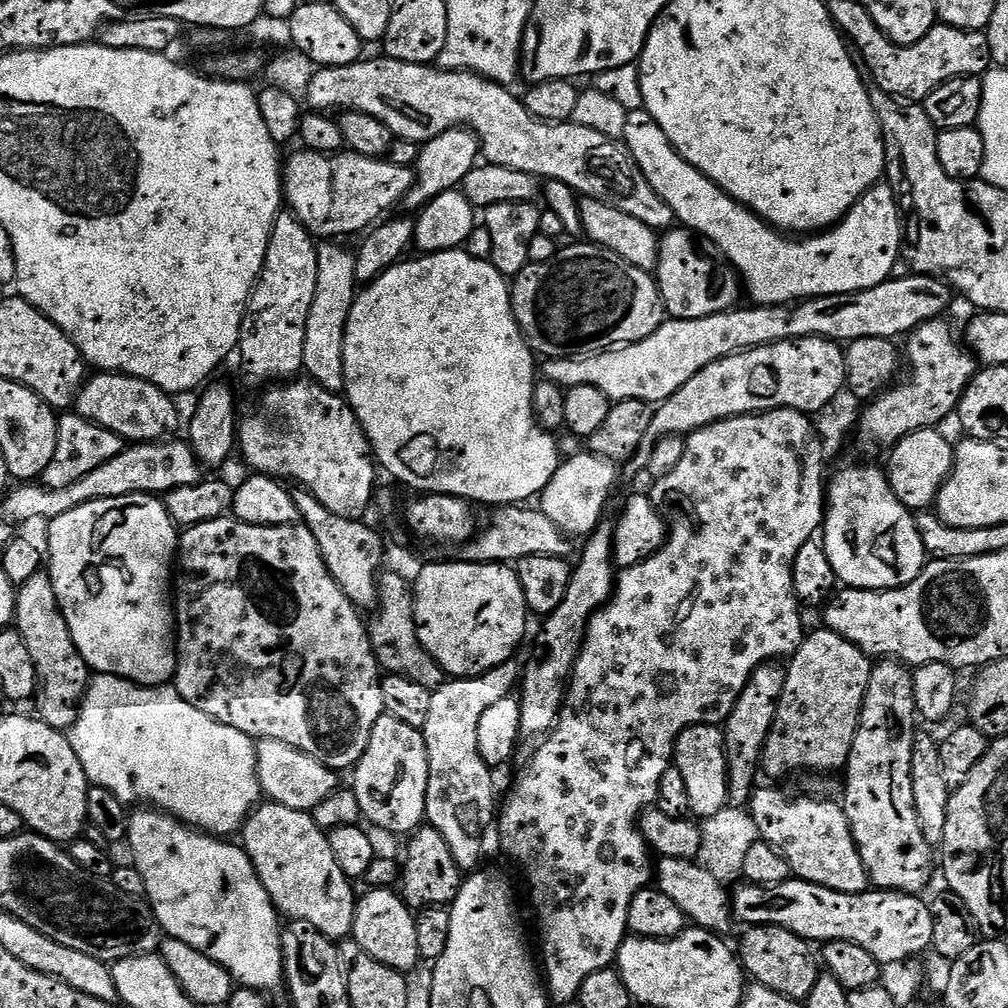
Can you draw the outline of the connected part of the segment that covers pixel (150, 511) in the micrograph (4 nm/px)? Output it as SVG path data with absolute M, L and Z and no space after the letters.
M139 492L122 498L86 502L51 521L48 528L46 571L52 578L74 646L93 673L119 676L146 688L167 685L176 674L176 617L174 615L174 561L178 526L164 508L163 499Z

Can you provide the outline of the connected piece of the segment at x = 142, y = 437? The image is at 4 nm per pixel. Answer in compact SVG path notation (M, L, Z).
M101 372L89 375L81 386L79 394L76 396L74 405L75 415L81 416L83 420L88 420L92 424L102 426L114 434L118 434L125 442L159 442L171 437L176 427L181 427L182 416L176 409L176 404L169 393L164 392L158 386L154 386L145 380L139 380L133 376L121 376L118 372Z

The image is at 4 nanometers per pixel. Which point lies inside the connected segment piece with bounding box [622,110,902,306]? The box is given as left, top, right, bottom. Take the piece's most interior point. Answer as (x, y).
(857, 254)

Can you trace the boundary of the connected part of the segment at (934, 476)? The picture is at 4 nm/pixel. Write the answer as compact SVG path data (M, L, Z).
M923 428L891 445L886 475L898 502L909 510L928 510L936 503L940 487L948 481L954 463L954 444L936 428Z

